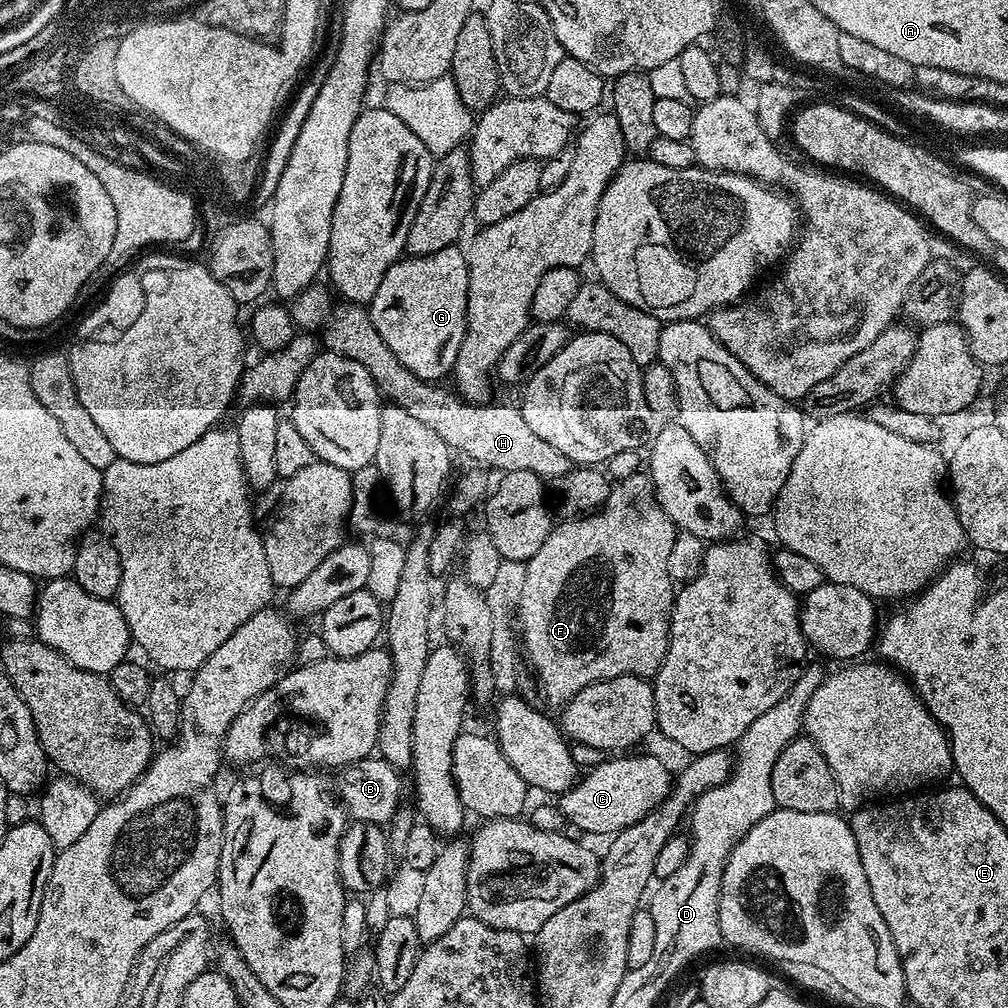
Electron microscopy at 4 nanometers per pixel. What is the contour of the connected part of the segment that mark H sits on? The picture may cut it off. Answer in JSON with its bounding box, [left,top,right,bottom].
[291,286,574,482]

